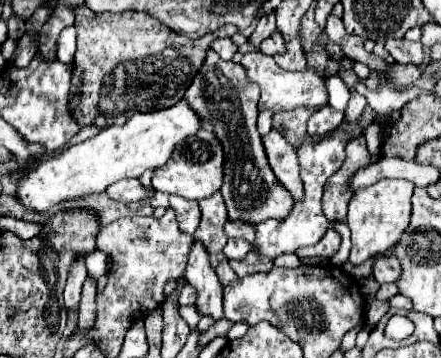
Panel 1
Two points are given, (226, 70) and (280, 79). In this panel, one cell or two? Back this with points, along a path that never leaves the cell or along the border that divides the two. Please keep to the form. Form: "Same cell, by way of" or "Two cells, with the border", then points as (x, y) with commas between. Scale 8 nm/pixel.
Two cells, with the border (240, 63), (241, 67), (245, 68), (248, 82), (259, 86), (258, 110), (260, 112)

